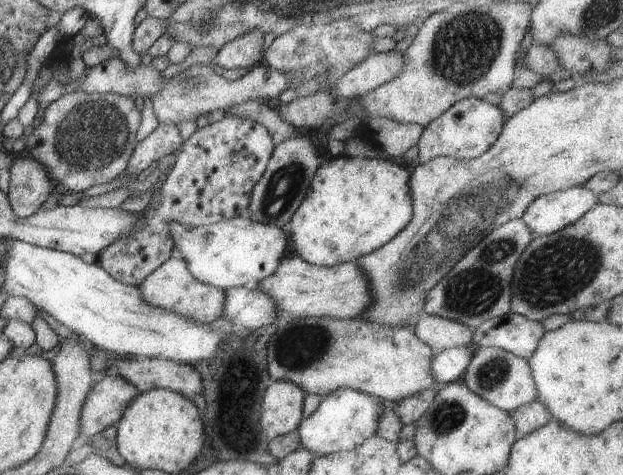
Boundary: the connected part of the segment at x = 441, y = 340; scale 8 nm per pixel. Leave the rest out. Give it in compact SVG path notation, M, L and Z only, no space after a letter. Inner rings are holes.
M423 314L410 329L437 353L455 347L472 346L473 329L451 319Z

